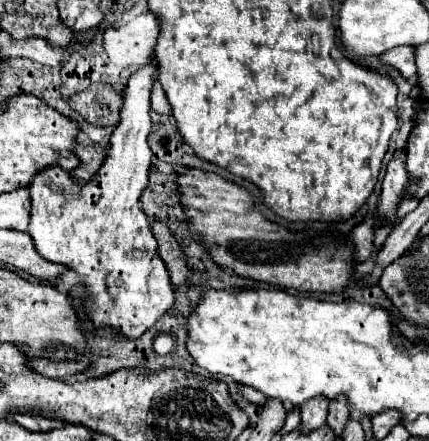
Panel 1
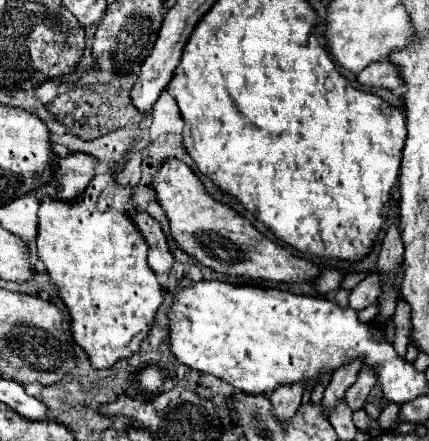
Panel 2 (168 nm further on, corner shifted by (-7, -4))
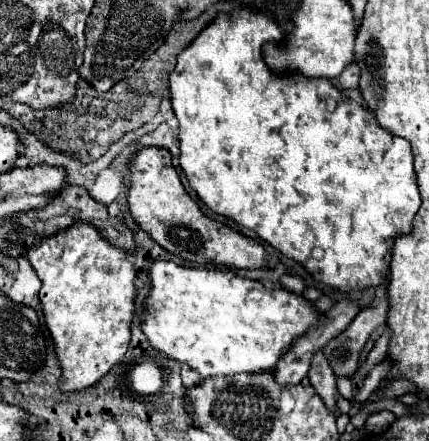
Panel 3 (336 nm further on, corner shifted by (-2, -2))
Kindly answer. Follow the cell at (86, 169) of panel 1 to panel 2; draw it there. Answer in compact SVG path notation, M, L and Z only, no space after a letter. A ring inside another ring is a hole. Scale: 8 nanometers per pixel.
M76 153L64 159L54 159L52 167L56 167L56 175L52 175L48 183L56 183L58 199L72 201L86 189L86 185L94 177L96 159L84 153Z

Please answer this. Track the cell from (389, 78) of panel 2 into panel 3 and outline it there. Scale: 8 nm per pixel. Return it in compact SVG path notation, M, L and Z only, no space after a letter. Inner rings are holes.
M349 65L339 77L337 77L337 85L341 89L351 89L351 87L357 87L359 85L359 75L361 75L361 69L359 65Z

